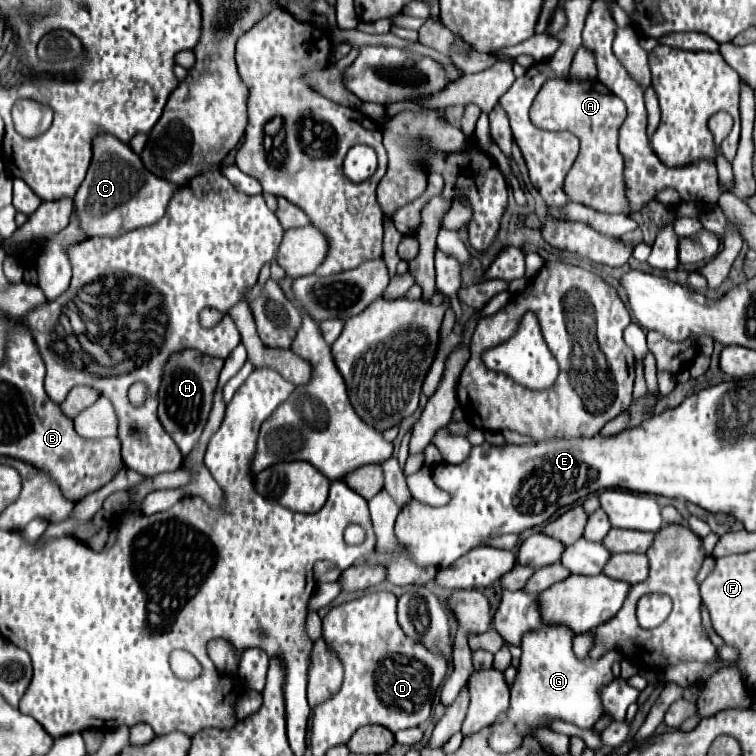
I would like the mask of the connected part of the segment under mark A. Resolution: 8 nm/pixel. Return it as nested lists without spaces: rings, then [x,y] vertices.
[[[547,80],[531,106],[531,120],[537,128],[567,130],[581,140],[581,150],[565,176],[565,192],[571,202],[605,214],[627,214],[627,196],[623,196],[623,156],[617,146],[617,134],[626,119],[624,102],[607,92],[597,80]]]

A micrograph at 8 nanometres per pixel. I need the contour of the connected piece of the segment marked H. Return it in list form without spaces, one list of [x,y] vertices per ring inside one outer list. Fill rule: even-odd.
[[[183,350],[179,354],[173,354],[165,366],[163,382],[159,388],[159,420],[163,428],[169,432],[169,436],[175,440],[183,456],[191,452],[207,424],[221,368],[221,358],[203,356],[195,350]]]

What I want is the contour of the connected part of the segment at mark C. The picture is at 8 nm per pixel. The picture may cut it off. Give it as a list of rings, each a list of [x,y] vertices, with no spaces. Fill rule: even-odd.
[[[103,132],[93,140],[91,166],[73,196],[73,212],[79,216],[79,228],[83,228],[87,236],[119,236],[155,224],[165,214],[175,188],[175,184],[147,172],[129,144]]]

